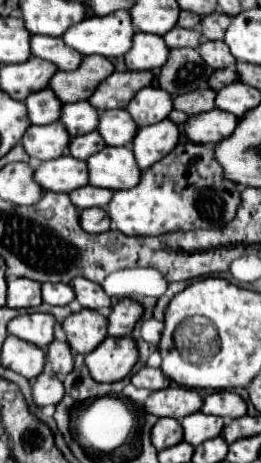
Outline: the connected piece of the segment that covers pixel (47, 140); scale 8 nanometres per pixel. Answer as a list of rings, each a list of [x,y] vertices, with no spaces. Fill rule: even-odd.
[[[58,122],[48,126],[30,126],[22,136],[22,146],[30,158],[36,160],[50,160],[64,154],[70,136]]]

